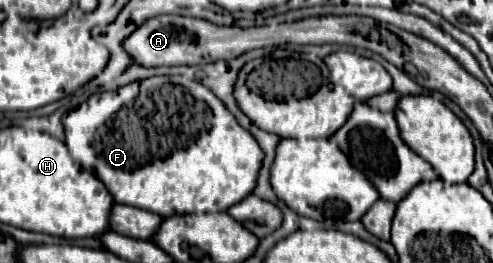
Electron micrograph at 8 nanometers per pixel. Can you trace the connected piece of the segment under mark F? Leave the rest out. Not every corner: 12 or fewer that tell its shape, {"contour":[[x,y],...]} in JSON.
{"contour":[[153,76],[69,110],[117,204],[229,210],[263,152],[207,86]]}

